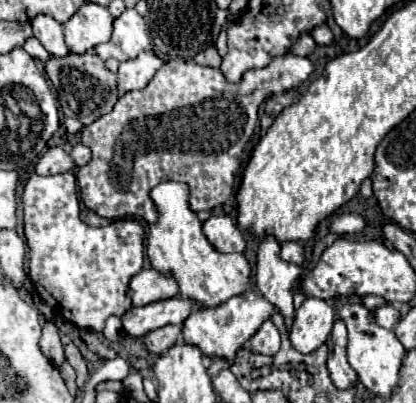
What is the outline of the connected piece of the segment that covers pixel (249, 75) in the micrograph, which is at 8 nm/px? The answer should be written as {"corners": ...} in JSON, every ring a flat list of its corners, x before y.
{"corners":[[281,56,265,68,245,72,241,82,231,84,217,68,197,66,181,58,165,62,143,90,125,94,117,100,109,114,103,114,93,124,83,126,81,144,85,144,93,154,91,160,77,170,77,184,81,188,83,204,107,220,139,218,147,224,153,224,157,222,157,208,149,198,151,188,159,182,181,178,189,186,189,208,193,212,221,206,231,196,235,172,241,164,243,148,249,142,259,120,257,112,263,100,271,94,281,94,285,90,297,88,313,72,315,64,309,58]]}

